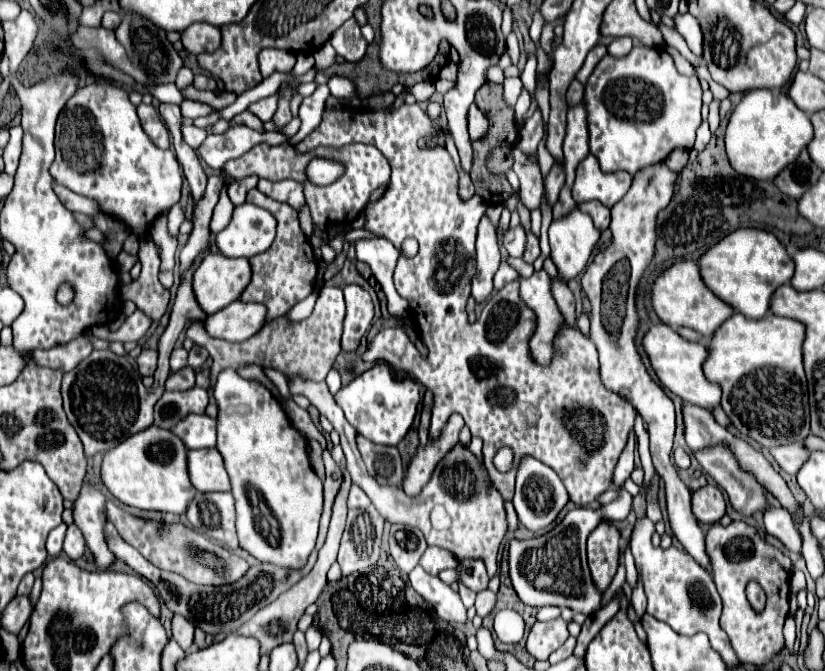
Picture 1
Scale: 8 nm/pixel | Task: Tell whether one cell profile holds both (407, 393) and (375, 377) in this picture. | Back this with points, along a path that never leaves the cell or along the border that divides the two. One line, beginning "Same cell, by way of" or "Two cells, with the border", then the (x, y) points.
Same cell, by way of (391, 391)

